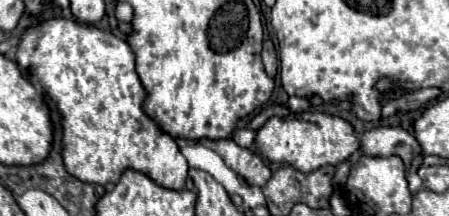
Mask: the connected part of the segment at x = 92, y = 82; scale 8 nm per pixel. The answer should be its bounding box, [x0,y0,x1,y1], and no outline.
[16,18,188,190]

